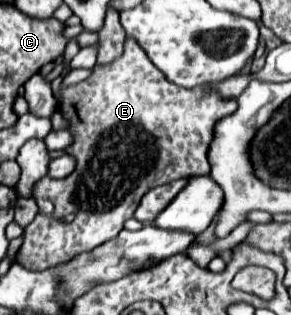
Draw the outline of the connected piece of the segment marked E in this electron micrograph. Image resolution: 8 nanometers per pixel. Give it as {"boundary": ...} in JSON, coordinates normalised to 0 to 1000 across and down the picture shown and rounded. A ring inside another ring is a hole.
{"boundary":[[[433,124],[433,149],[426,149],[426,175],[412,187],[399,187],[392,200],[378,206],[330,206],[309,251],[268,263],[268,270],[247,270],[247,276],[227,276],[213,295],[206,295],[206,359],[241,384],[241,416],[254,422],[261,448],[254,460],[241,460],[227,473],[227,486],[254,492],[268,524],[261,524],[261,543],[247,556],[234,556],[227,568],[179,568],[168,559],[144,565],[124,581],[124,600],[117,600],[117,632],[131,638],[131,657],[137,657],[137,689],[124,689],[96,721],[89,721],[89,740],[82,740],[82,771],[69,778],[69,810],[62,810],[62,835],[82,841],[89,854],[172,854],[172,841],[206,841],[213,829],[241,829],[241,816],[261,816],[268,803],[289,803],[289,797],[309,797],[323,790],[330,778],[351,778],[351,765],[378,765],[392,759],[419,721],[426,721],[426,702],[447,695],[481,644],[481,632],[529,594],[543,587],[570,587],[598,568],[653,568],[667,556],[715,556],[722,549],[722,517],[715,517],[715,498],[708,498],[708,473],[722,473],[722,448],[735,441],[735,397],[763,378],[763,371],[784,371],[790,359],[804,359],[804,346],[818,346],[818,327],[811,314],[763,314],[763,308],[735,308],[735,302],[715,302],[701,289],[708,276],[674,276],[674,283],[625,283],[612,270],[591,270],[584,257],[570,257],[570,244],[557,244],[557,232],[522,206],[522,194],[509,187],[509,175],[481,156],[481,143],[460,130],[460,124]],[[234,676],[254,676],[254,702],[247,708],[227,708],[220,689]]]}

